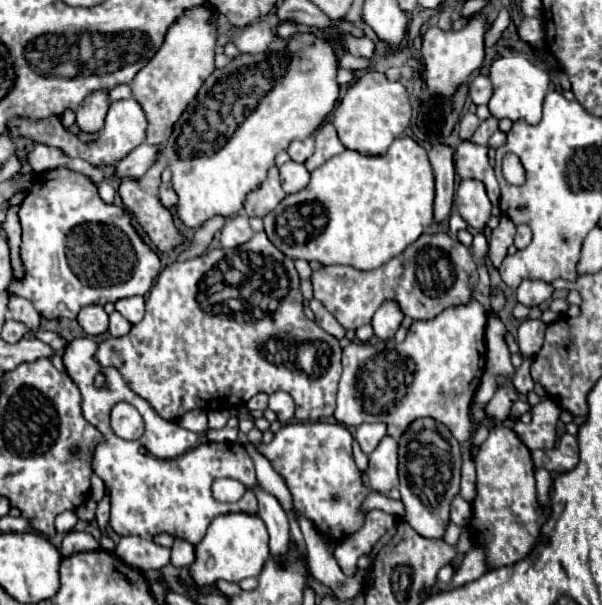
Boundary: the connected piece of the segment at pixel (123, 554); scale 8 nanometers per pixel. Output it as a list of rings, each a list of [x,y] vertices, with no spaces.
[[[123,536],[121,542],[115,548],[115,554],[119,560],[123,560],[127,566],[149,572],[149,570],[161,570],[169,564],[171,550],[157,546],[151,540],[143,540],[139,536]]]

